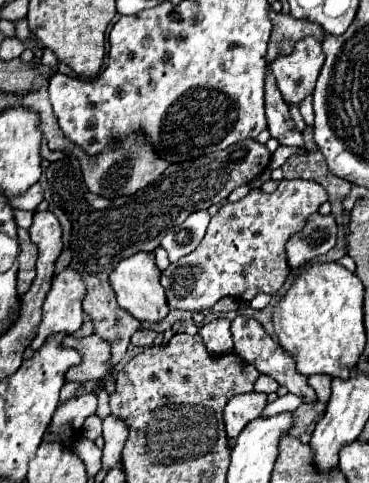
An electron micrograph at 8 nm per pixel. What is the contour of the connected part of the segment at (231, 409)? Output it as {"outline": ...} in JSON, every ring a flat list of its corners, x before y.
{"outline":[[258,392,238,394,226,404,224,424,226,424,230,446,236,444,238,434,246,428,248,422,252,422,254,418,260,418,264,406,266,406,266,394,258,394]]}

